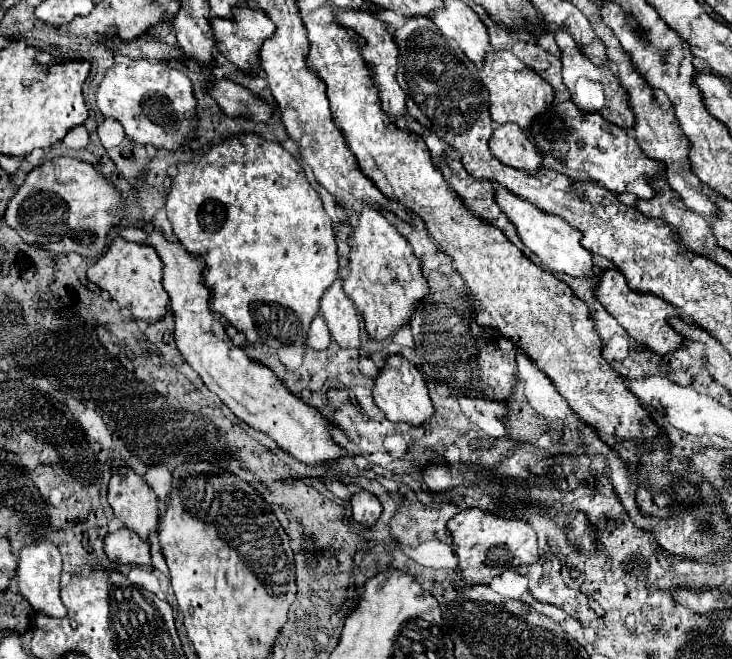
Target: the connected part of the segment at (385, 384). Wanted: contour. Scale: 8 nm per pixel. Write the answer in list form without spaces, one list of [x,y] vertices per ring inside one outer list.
[[[401,355],[387,357],[387,365],[381,369],[381,375],[375,381],[373,399],[375,399],[375,405],[381,411],[385,411],[387,419],[395,421],[395,423],[403,421],[403,423],[409,423],[413,427],[419,427],[435,415],[435,407],[429,399],[429,389],[427,389],[423,375],[417,371],[417,367],[411,361],[407,361]]]

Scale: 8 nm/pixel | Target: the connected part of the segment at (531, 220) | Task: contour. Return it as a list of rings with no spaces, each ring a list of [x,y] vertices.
[[[497,191],[495,197],[497,197],[497,203],[499,203],[501,211],[517,227],[521,241],[543,261],[545,267],[549,267],[555,273],[565,273],[565,275],[579,277],[579,279],[589,279],[595,273],[593,255],[581,245],[579,229],[571,227],[565,219],[561,219],[557,215],[541,213],[535,205],[531,205],[525,199],[513,195],[511,191]]]

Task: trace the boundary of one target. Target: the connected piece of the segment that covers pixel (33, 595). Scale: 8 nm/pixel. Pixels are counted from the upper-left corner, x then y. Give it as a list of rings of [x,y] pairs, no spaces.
[[[43,541],[21,549],[19,567],[17,567],[17,585],[19,585],[19,593],[31,603],[31,607],[37,613],[57,619],[67,617],[67,609],[59,599],[59,577],[61,577],[61,555],[55,545]]]

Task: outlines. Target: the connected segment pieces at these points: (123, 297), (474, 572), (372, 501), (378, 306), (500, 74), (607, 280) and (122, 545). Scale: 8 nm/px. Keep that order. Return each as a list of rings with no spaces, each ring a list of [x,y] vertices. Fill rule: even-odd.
[[[115,239],[107,253],[87,271],[91,283],[107,291],[121,307],[129,307],[135,319],[145,323],[157,323],[169,311],[169,297],[161,285],[163,279],[163,261],[151,245],[139,245],[125,239]]]
[[[467,509],[457,513],[447,529],[453,535],[453,545],[457,547],[459,569],[465,581],[487,585],[493,577],[501,575],[505,569],[515,569],[519,565],[535,563],[539,559],[537,533],[523,519],[505,519],[485,509]]]
[[[369,491],[353,495],[351,509],[353,509],[353,519],[365,527],[375,527],[377,519],[381,517],[381,511],[383,511],[379,499]]]
[[[365,207],[355,219],[351,233],[351,275],[343,281],[343,291],[365,319],[367,335],[375,341],[391,337],[399,327],[405,327],[417,305],[429,293],[427,279],[423,277],[421,263],[415,257],[409,241],[373,207]],[[359,249],[359,251],[353,251]]]
[[[509,51],[489,53],[481,67],[481,79],[483,79],[483,85],[489,89],[489,101],[491,101],[489,113],[497,125],[517,123],[521,129],[529,131],[531,125],[543,113],[547,113],[547,109],[555,101],[555,89]]]
[[[605,269],[603,277],[599,281],[597,287],[597,299],[601,301],[601,305],[605,305],[605,309],[625,327],[625,331],[635,337],[639,343],[647,345],[651,351],[655,353],[669,353],[679,349],[685,343],[685,337],[681,333],[677,333],[671,325],[669,319],[671,317],[681,317],[679,311],[673,305],[667,305],[663,299],[659,297],[651,297],[651,295],[641,295],[637,291],[633,291],[627,285],[627,279],[623,277],[623,273],[619,273],[617,269]]]
[[[121,527],[105,537],[105,555],[123,565],[151,565],[149,543],[127,527]]]

